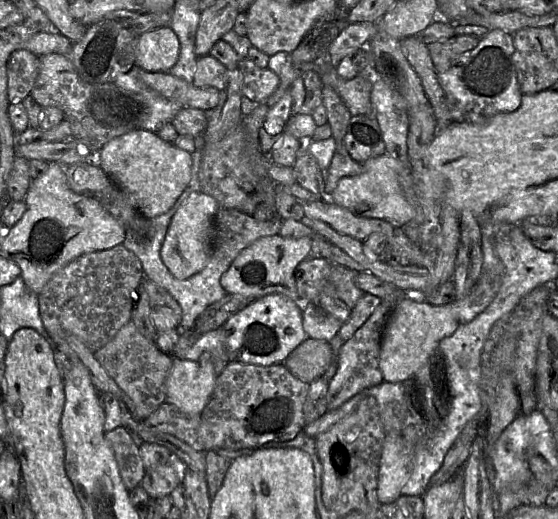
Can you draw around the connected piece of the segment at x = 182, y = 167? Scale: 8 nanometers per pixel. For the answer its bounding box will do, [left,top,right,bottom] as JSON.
[99,128,192,219]

